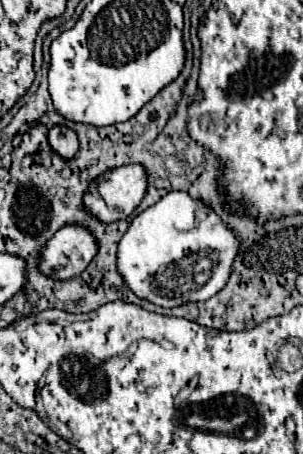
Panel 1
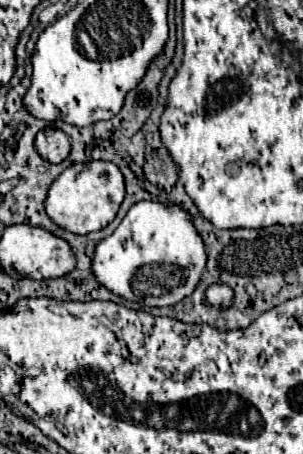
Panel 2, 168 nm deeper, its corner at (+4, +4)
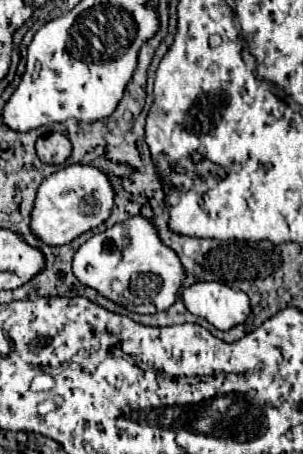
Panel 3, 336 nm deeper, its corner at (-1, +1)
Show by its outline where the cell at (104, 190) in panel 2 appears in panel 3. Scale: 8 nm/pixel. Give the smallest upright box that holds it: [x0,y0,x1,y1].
[30,165,114,245]

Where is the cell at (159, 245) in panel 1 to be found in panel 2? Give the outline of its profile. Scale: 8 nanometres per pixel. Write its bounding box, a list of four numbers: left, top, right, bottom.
[93,200,207,306]

